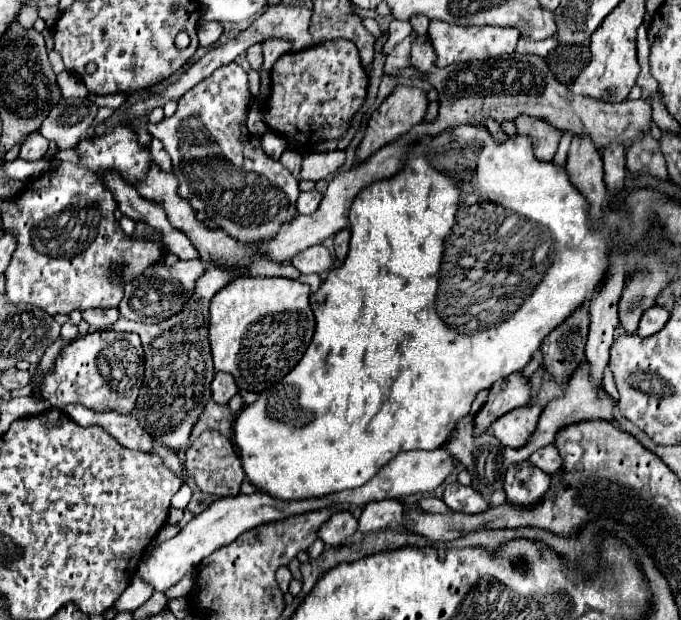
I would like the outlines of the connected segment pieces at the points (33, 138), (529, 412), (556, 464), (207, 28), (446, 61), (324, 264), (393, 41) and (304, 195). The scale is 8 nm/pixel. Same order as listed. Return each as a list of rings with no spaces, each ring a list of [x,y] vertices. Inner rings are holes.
[[[34,132],[22,142],[20,158],[22,160],[40,160],[40,158],[44,158],[46,150],[48,150],[48,140],[42,138],[38,132]]]
[[[528,404],[528,406],[514,408],[508,414],[500,416],[490,426],[490,430],[504,446],[520,448],[532,436],[540,412],[542,412],[542,406],[538,406],[538,404]]]
[[[550,444],[546,448],[540,448],[536,450],[532,456],[530,456],[530,464],[538,466],[540,470],[548,472],[548,474],[554,474],[560,466],[562,466],[562,458],[558,456],[558,450]]]
[[[200,20],[198,24],[198,40],[200,46],[212,46],[222,34],[222,26],[218,22],[208,22],[208,20]]]
[[[430,22],[428,38],[436,50],[436,66],[444,68],[450,64],[460,64],[460,62],[470,62],[470,60],[488,60],[494,56],[502,54],[512,54],[516,48],[516,42],[520,38],[516,28],[500,28],[500,26],[454,26],[448,22]]]
[[[312,246],[304,252],[300,252],[292,260],[292,266],[298,268],[302,274],[312,274],[312,272],[320,274],[320,272],[326,272],[332,268],[332,256],[324,246]]]
[[[392,20],[390,22],[390,28],[388,28],[388,40],[384,42],[384,48],[388,48],[388,54],[390,54],[390,50],[398,44],[398,42],[402,42],[406,36],[410,36],[412,34],[412,26],[410,26],[410,22],[400,22],[400,20]]]
[[[310,190],[310,192],[300,192],[298,202],[296,202],[296,210],[298,214],[312,214],[318,206],[320,206],[322,194],[318,190]]]

